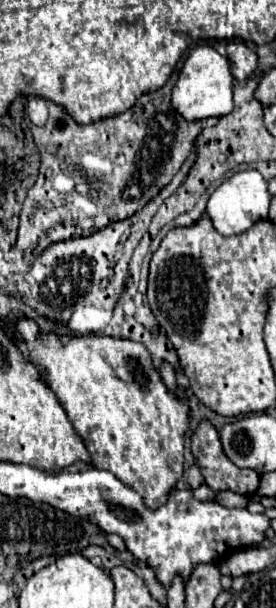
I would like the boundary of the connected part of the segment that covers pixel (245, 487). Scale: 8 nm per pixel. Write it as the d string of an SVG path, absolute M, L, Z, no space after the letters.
M200 421L196 431L192 433L192 455L194 455L194 461L196 465L200 467L202 475L204 475L204 483L214 491L214 493L220 493L220 491L234 491L238 495L244 495L244 497L252 497L258 489L258 483L260 483L260 475L256 471L248 471L248 469L240 469L236 467L226 455L224 455L224 449L222 449L222 443L220 443L220 433L218 429L208 421Z

